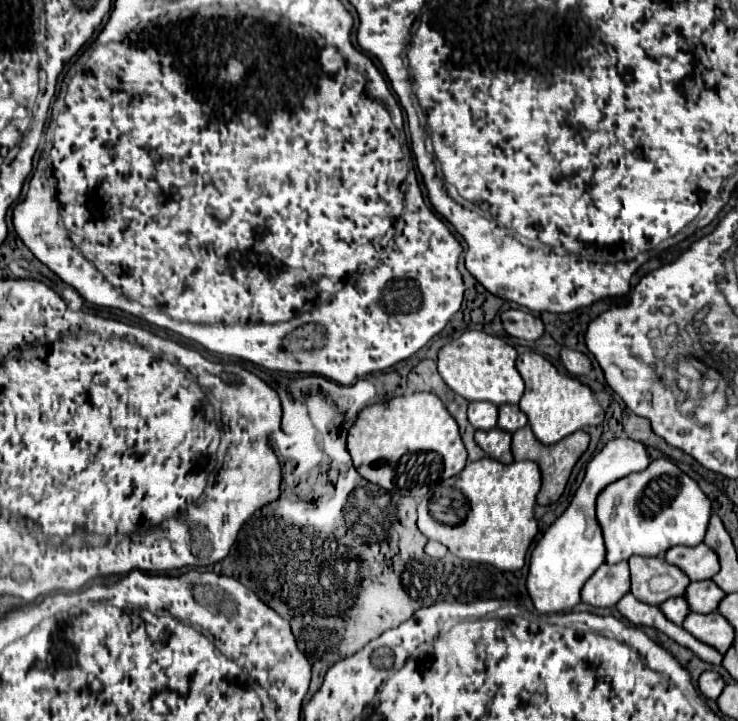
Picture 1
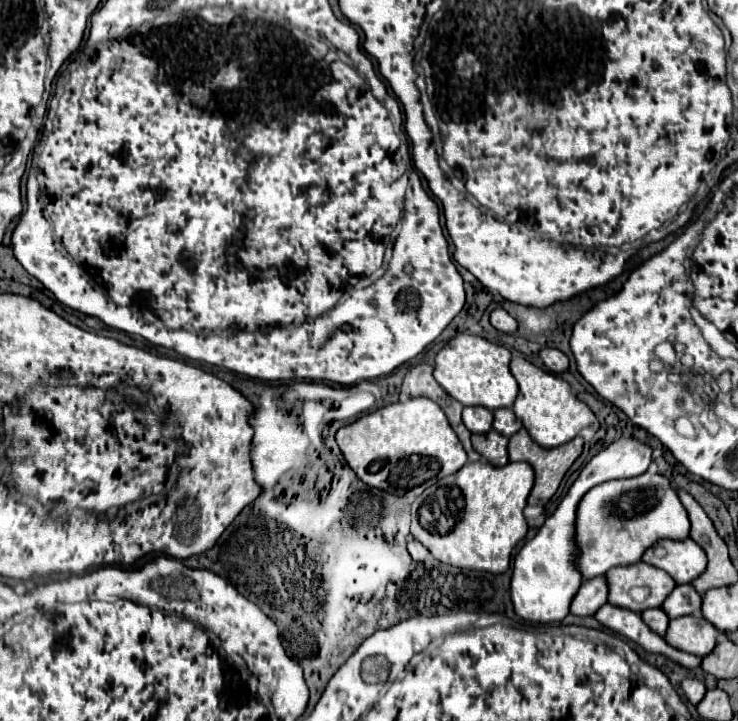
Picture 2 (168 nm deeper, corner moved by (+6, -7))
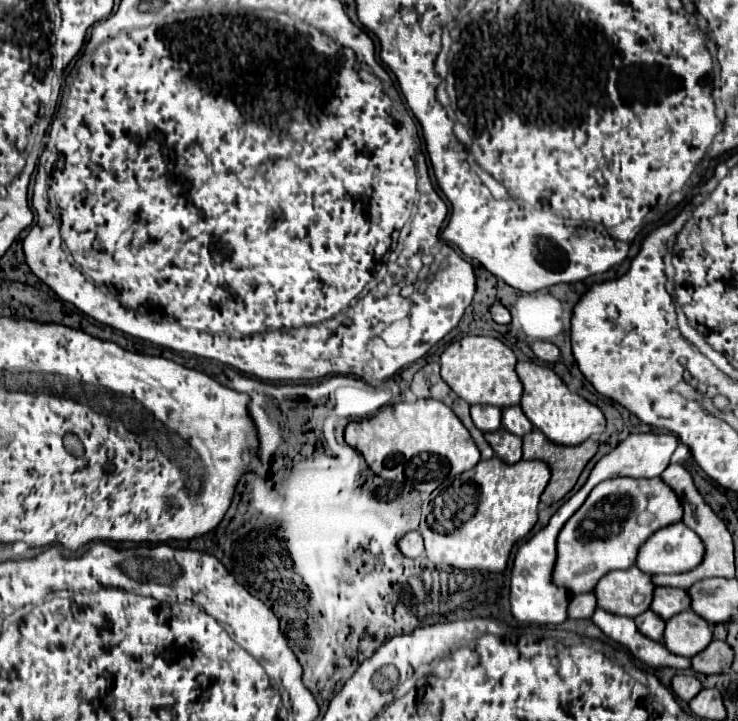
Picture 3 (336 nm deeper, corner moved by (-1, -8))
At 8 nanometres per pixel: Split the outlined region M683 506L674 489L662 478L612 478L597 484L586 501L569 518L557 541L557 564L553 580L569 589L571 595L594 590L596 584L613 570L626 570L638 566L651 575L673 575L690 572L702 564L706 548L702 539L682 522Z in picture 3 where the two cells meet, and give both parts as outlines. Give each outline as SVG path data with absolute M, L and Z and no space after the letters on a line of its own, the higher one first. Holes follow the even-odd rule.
M662 478L604 480L590 491L584 504L560 531L553 580L569 589L571 595L593 591L606 574L633 567L640 547L658 529L682 519L681 501Z
M677 522L677 524L672 524L669 527L658 529L658 533L654 533L642 544L635 565L642 572L651 575L682 574L683 572L690 572L702 564L705 553L706 548L698 534L695 534L683 522Z

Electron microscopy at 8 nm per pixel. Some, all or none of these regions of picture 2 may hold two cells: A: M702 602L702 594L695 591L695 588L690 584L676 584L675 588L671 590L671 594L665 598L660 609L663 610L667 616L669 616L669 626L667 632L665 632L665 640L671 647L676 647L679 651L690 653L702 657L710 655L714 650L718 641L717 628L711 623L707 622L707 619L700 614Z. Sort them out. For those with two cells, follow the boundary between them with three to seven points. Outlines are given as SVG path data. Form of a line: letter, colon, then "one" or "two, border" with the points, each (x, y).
A: two, border (699, 614), (685, 614), (670, 619)

